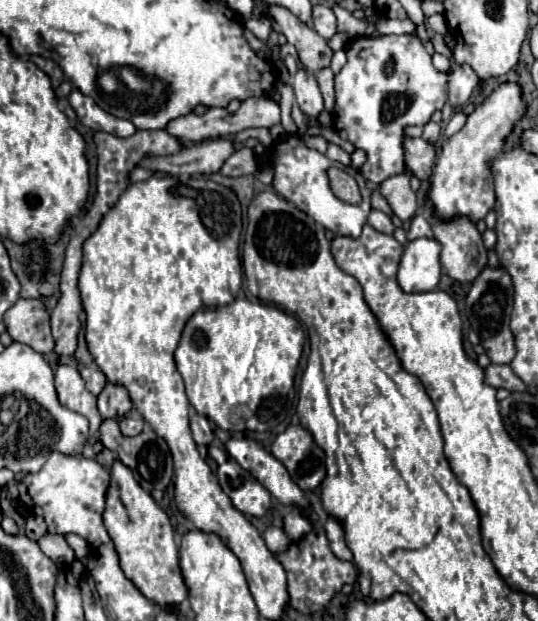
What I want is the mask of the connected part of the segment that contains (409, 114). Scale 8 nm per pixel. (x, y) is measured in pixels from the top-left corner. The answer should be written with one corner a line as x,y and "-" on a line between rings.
384,35
378,39
358,37
348,45
348,63
336,75
336,123
338,135
358,149
368,153
368,161
360,167
366,181
382,183
390,175
404,171
404,127
426,125
436,109
442,109
450,99
450,91
456,93
454,79
460,79
460,101
454,107
462,107
480,77
467,64
457,65
453,72
441,73
432,65
432,55
424,49
416,35

